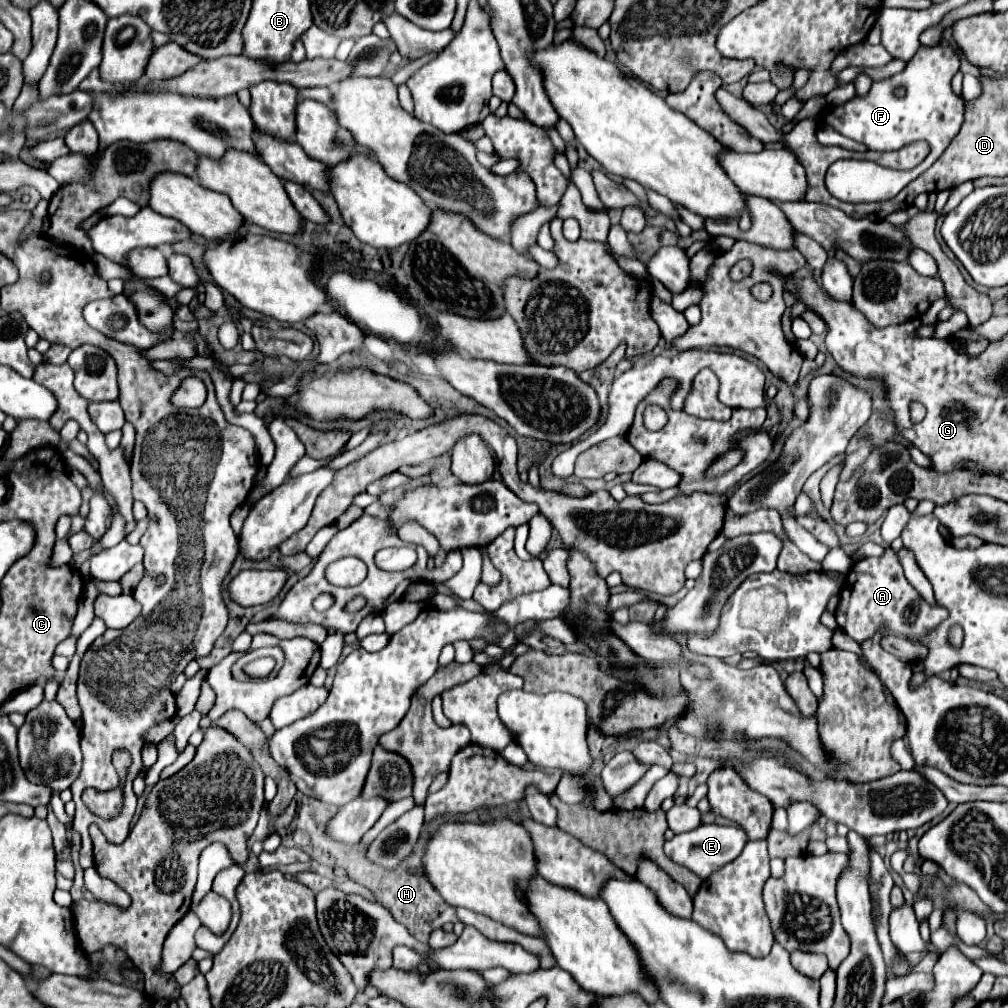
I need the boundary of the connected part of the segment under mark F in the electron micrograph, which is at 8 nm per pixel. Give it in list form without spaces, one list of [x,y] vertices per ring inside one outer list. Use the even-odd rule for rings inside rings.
[[[920,46],[916,56],[908,62],[906,70],[884,80],[874,80],[866,96],[854,96],[846,104],[832,106],[822,116],[822,122],[832,126],[842,136],[864,142],[870,150],[894,152],[912,142],[924,140],[930,144],[928,156],[920,162],[920,172],[924,172],[936,158],[944,152],[950,140],[960,132],[964,122],[964,102],[958,98],[950,82],[960,68],[958,54],[948,46]],[[894,86],[906,86],[906,96],[896,98],[892,94]]]

